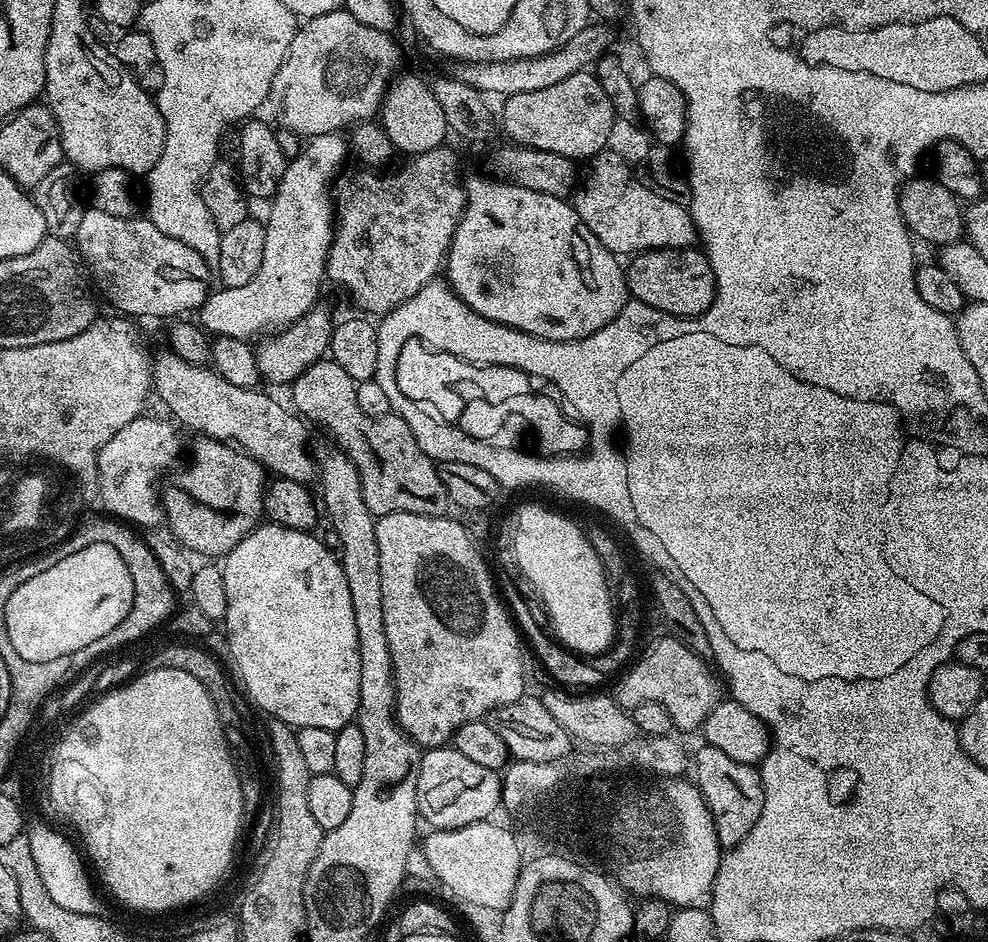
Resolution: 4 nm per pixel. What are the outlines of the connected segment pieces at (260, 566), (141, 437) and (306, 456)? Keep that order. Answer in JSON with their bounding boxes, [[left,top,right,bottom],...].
[[222,522,360,732],[98,414,184,529],[152,350,318,486]]

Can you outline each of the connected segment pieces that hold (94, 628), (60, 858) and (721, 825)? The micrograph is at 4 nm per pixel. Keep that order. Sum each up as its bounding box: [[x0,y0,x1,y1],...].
[[6,542,134,662],[24,817,104,917],[694,743,764,850]]

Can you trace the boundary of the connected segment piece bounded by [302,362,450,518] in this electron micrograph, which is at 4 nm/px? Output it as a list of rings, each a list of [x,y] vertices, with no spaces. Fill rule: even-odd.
[[[324,362],[310,366],[302,377],[304,400],[312,411],[312,416],[320,420],[324,416],[323,380],[332,380],[332,433],[331,439],[344,449],[360,475],[362,498],[370,506],[373,516],[386,514],[422,514],[423,516],[443,516],[450,508],[446,486],[442,486],[437,461],[432,460],[418,446],[410,426],[401,416],[389,414],[382,418],[370,418],[358,410],[356,397],[357,381],[351,380],[334,362]]]

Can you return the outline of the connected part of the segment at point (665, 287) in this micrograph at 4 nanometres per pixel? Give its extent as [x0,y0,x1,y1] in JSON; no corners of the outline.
[627,247,716,318]

